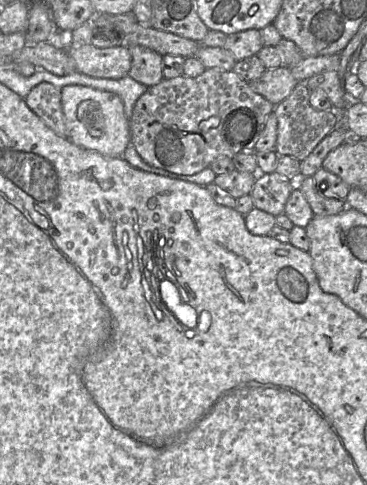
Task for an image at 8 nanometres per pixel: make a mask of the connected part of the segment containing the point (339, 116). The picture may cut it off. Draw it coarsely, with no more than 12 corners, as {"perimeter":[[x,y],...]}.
{"perimeter":[[299,82],[275,106],[276,152],[303,161],[345,111],[317,110]]}

